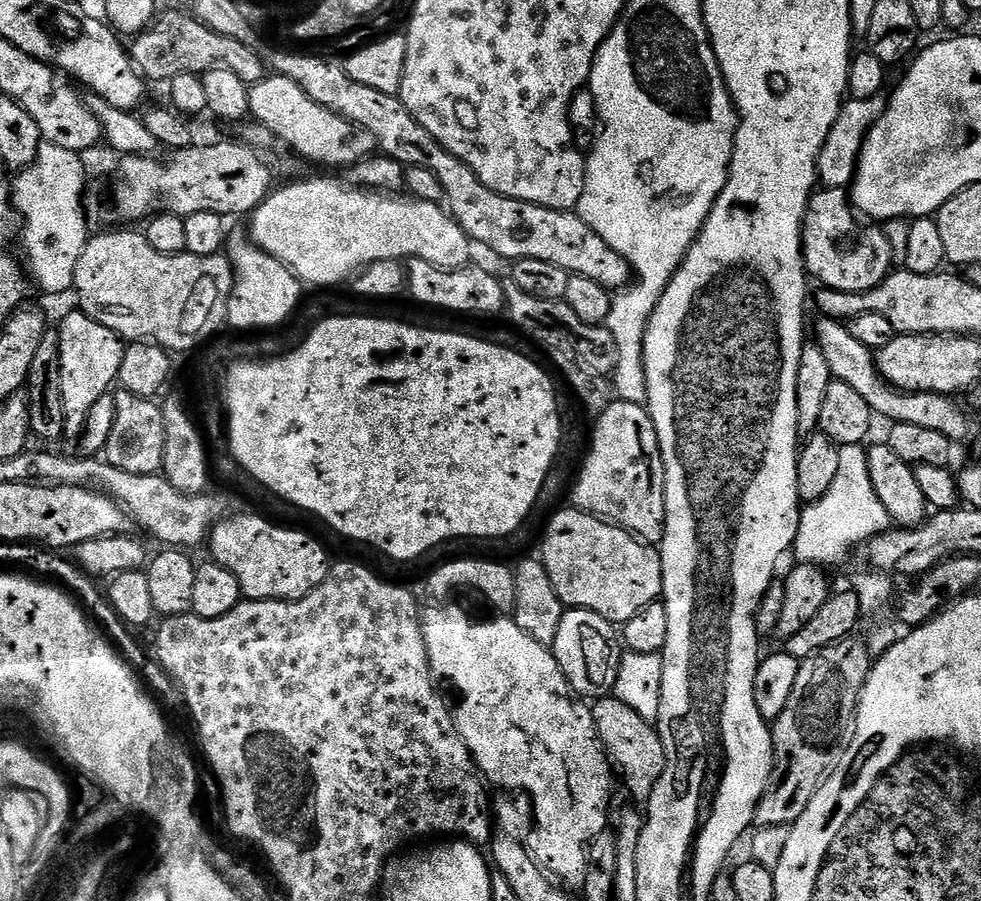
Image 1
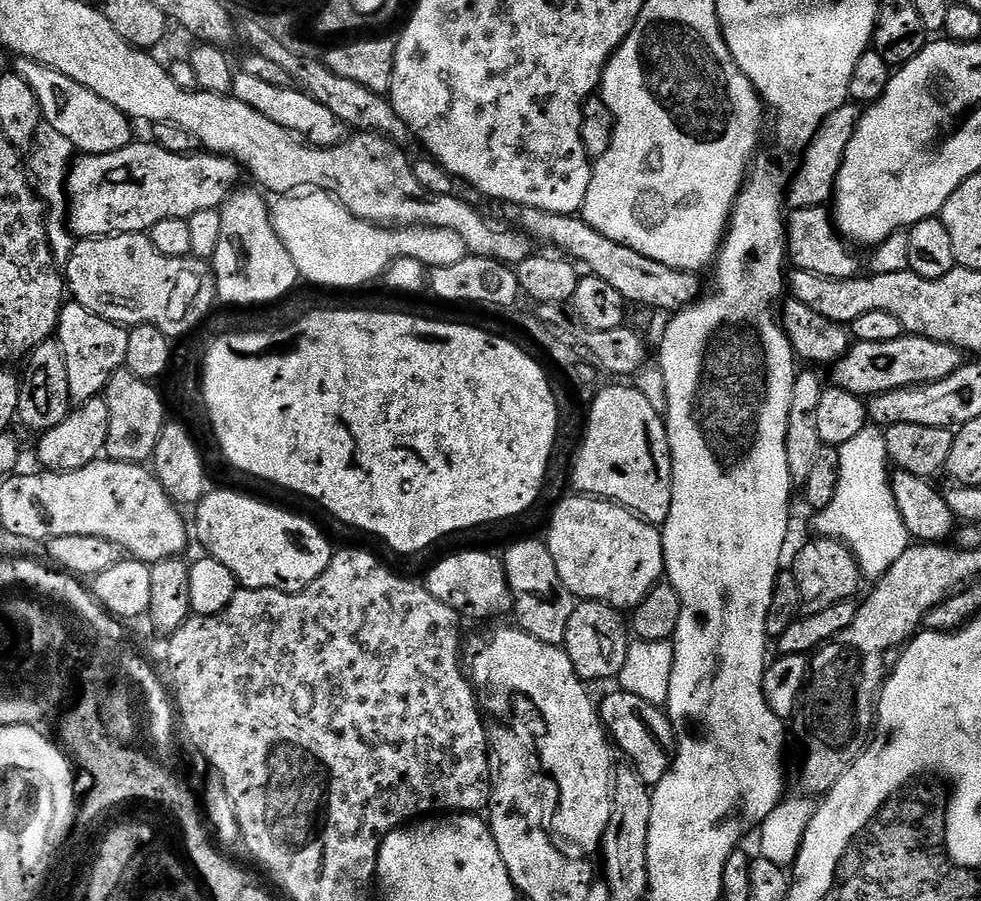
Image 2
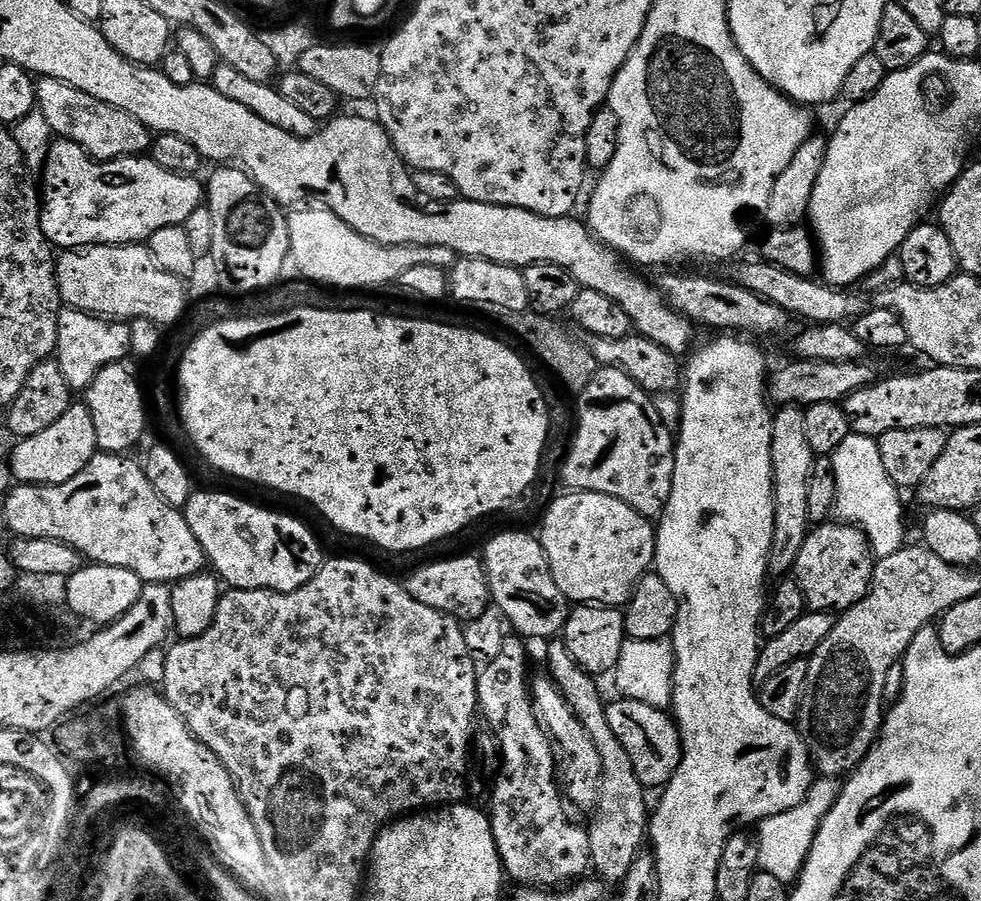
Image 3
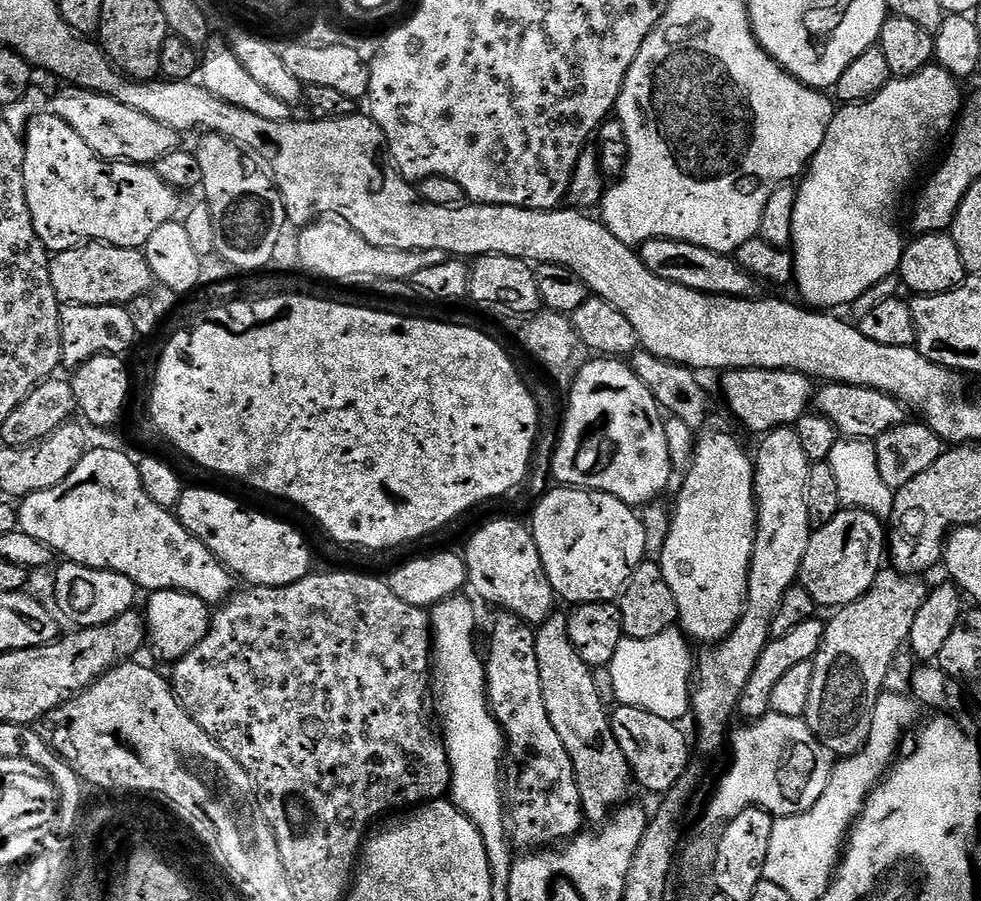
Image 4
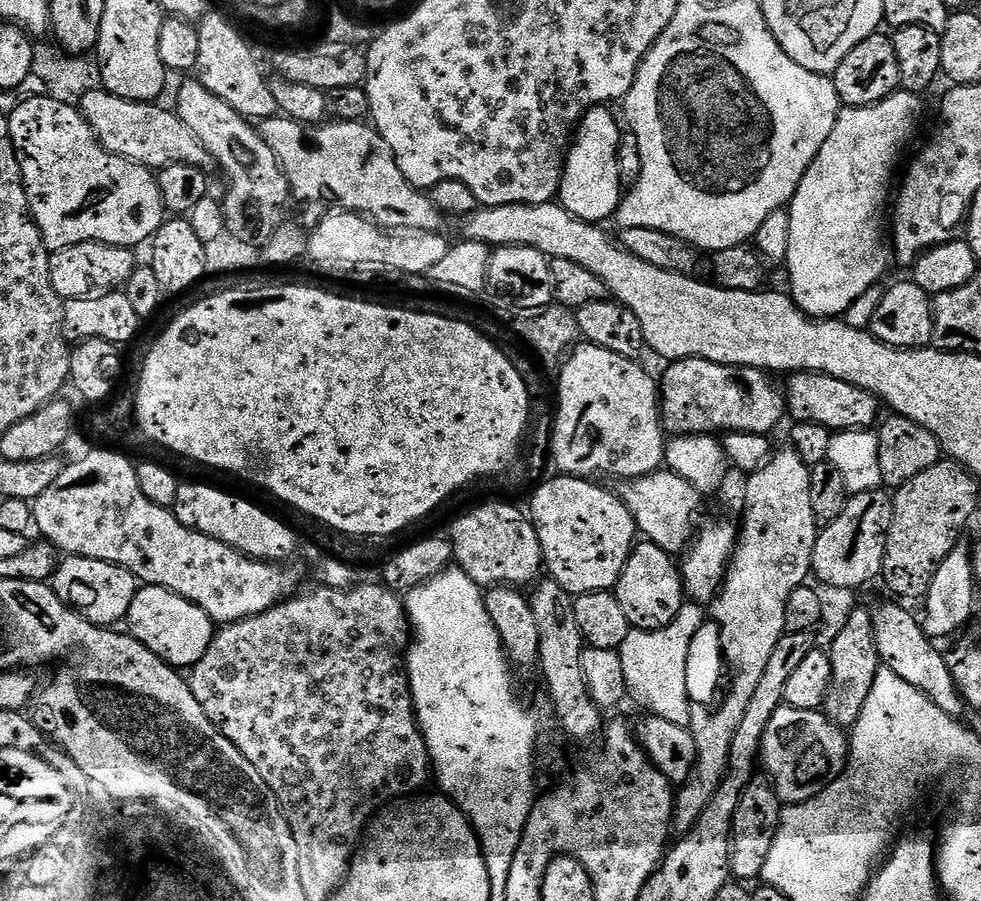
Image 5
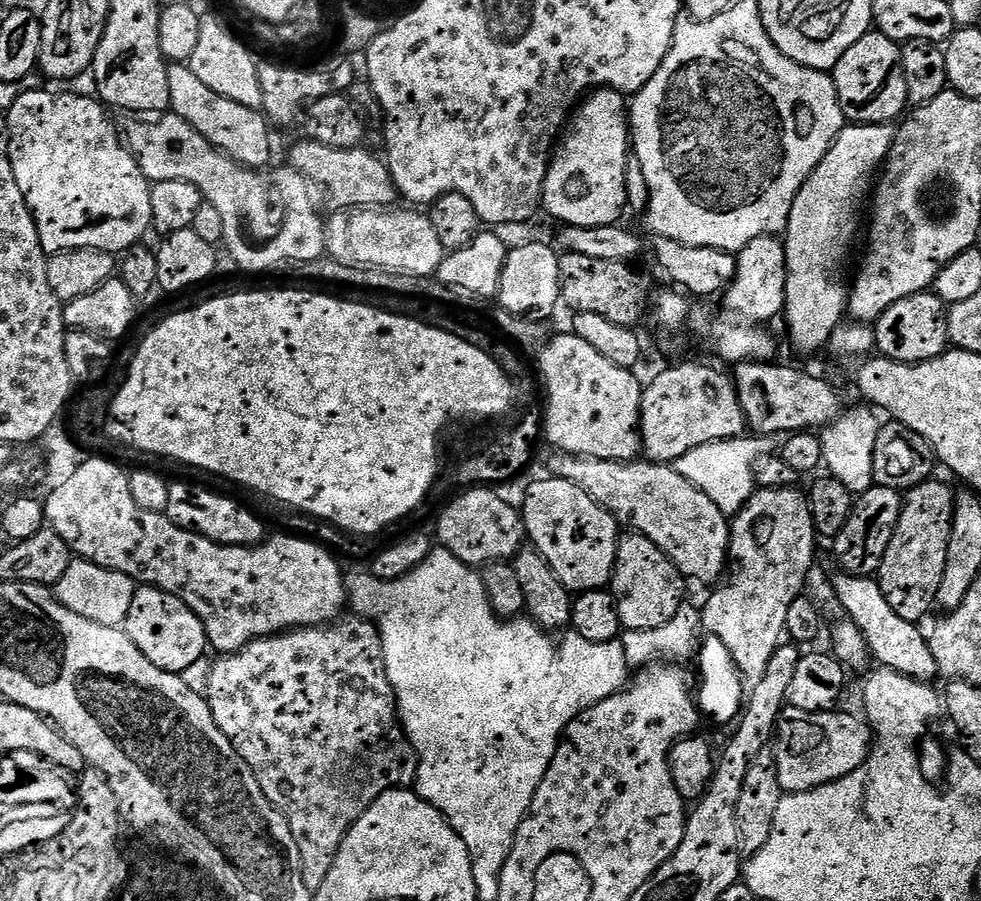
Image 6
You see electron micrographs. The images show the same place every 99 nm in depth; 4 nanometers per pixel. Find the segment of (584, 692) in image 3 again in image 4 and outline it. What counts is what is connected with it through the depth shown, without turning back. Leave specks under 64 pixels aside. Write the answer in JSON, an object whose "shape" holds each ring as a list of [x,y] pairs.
{"shape":[[[557,610],[546,618],[546,622],[538,625],[534,651],[538,658],[538,675],[542,678],[542,702],[546,702],[546,714],[550,714],[550,722],[554,722],[554,730],[558,730],[558,738],[562,738],[574,762],[584,819],[589,825],[600,826],[625,803],[628,783],[631,785],[634,777],[632,767],[626,762],[626,754],[622,754],[622,746],[618,746],[618,738],[614,738],[610,708],[604,705],[607,704],[605,697],[600,695],[596,685],[596,672],[582,662],[582,654],[578,654],[578,650],[574,650],[574,642],[570,642],[568,618],[567,611]]]}

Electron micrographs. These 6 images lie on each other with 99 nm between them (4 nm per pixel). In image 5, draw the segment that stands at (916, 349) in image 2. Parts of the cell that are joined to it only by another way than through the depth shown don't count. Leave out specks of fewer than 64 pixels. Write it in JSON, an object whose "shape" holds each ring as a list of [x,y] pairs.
{"shape":[[[702,358],[673,360],[667,367],[664,377],[659,377],[658,380],[658,399],[664,431],[673,437],[730,432],[745,432],[767,437],[771,428],[778,427],[780,419],[785,419],[785,393],[781,389],[780,392],[776,389],[776,384],[772,381],[775,379],[762,368],[739,368],[733,364],[719,364]]]}

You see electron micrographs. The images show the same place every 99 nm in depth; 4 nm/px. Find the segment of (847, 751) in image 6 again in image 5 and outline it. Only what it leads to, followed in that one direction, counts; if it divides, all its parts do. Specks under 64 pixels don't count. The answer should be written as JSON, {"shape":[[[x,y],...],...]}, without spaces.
{"shape":[[[783,707],[770,718],[770,726],[766,726],[766,734],[762,738],[760,758],[762,768],[768,771],[767,779],[776,790],[785,805],[801,804],[810,798],[814,798],[824,788],[828,787],[841,772],[844,771],[848,762],[850,740],[845,729],[832,723],[823,711],[798,710],[797,708]]]}

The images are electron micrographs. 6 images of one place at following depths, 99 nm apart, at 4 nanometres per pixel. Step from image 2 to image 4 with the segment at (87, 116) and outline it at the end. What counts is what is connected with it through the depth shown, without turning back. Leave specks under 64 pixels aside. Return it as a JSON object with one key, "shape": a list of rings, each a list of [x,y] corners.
{"shape":[[[64,86],[57,96],[51,97],[50,111],[62,118],[66,126],[72,127],[74,134],[79,134],[82,142],[86,142],[86,146],[90,146],[90,150],[94,150],[104,160],[152,166],[164,155],[179,149],[182,144],[181,133],[170,126],[154,122],[150,114],[142,114],[142,110],[134,110],[113,96],[103,96],[89,88]]]}

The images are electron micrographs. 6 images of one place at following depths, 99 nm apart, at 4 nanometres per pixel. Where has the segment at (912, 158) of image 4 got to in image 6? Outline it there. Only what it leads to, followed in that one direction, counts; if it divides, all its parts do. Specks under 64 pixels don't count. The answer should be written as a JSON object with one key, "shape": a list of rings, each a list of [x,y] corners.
{"shape":[[[849,123],[838,134],[822,162],[794,198],[786,235],[783,237],[786,250],[786,298],[782,316],[788,319],[788,336],[800,352],[816,352],[820,347],[823,349],[835,328],[845,319],[849,289],[846,280],[844,284],[843,264],[848,260],[848,251],[852,248],[852,239],[860,224],[860,207],[863,204],[865,207],[873,191],[874,177],[888,158],[893,135],[892,124]]]}

